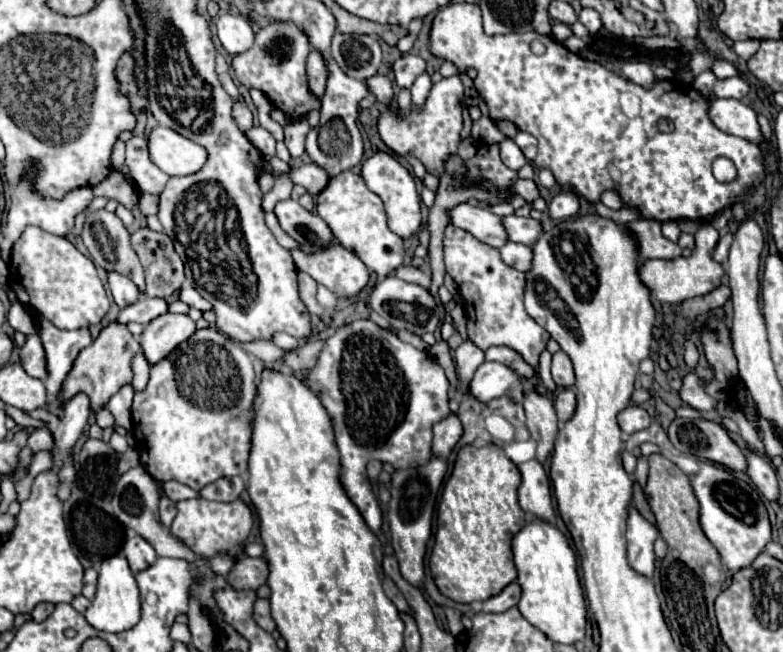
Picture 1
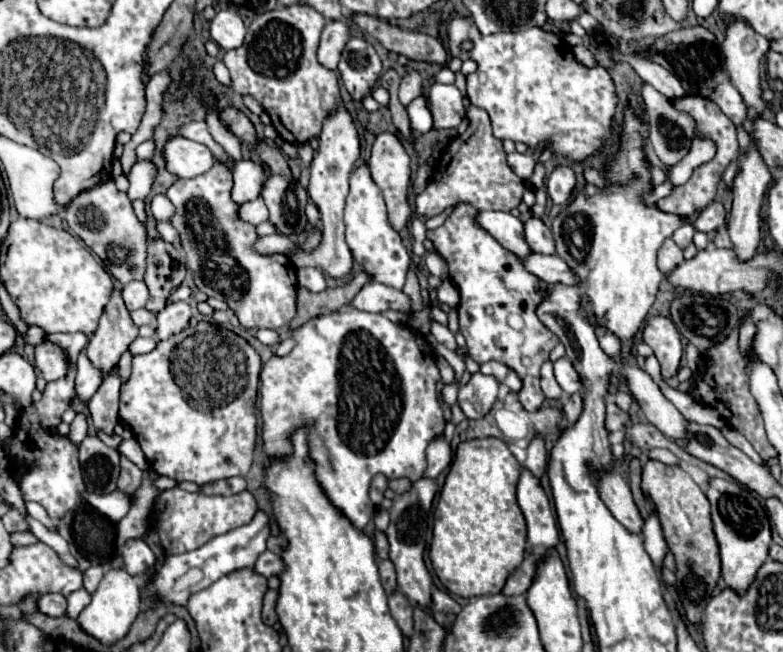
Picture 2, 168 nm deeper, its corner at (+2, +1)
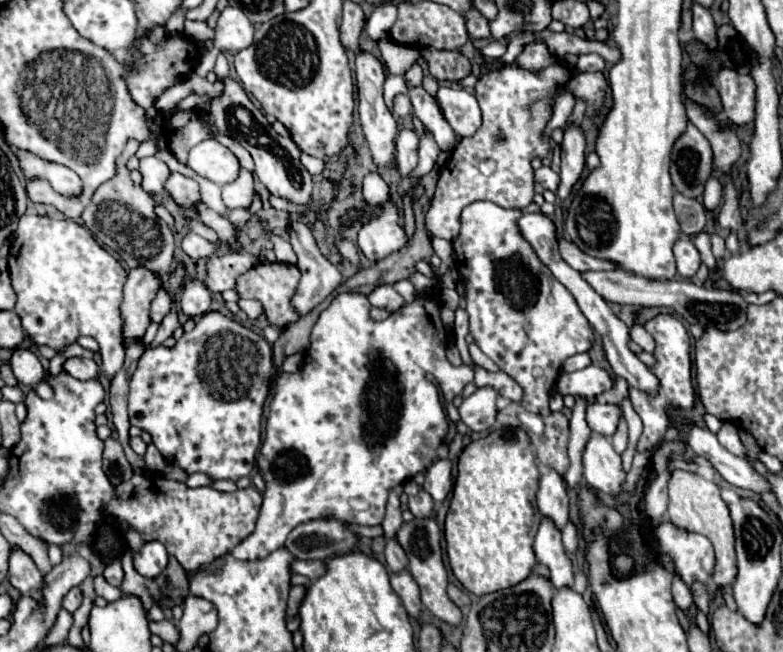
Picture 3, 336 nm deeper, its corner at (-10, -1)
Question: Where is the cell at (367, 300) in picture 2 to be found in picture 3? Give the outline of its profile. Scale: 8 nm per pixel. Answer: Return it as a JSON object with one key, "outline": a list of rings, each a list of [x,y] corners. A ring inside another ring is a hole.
{"outline":[[[390,284],[378,286],[374,292],[368,294],[368,300],[370,300],[370,304],[372,304],[374,308],[384,308],[384,310],[388,310],[388,312],[394,312],[394,310],[398,310],[398,308],[404,306],[402,296],[400,296]]]}

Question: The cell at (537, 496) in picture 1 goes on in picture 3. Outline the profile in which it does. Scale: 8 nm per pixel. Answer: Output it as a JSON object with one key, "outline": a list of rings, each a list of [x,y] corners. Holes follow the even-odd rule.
{"outline":[[[544,516],[540,530],[536,534],[536,540],[534,540],[534,552],[536,552],[538,562],[550,568],[550,580],[554,588],[572,586],[572,576],[574,576],[572,563],[562,548],[560,536],[562,536],[560,528],[550,518]]]}

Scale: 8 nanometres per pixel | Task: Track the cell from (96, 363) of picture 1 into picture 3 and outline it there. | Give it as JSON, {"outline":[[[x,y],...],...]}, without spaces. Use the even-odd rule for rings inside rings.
{"outline":[[[134,268],[128,272],[128,280],[124,284],[124,300],[120,306],[122,312],[122,342],[124,346],[140,340],[150,324],[150,302],[156,290],[162,286],[160,278],[154,278],[146,268]]]}

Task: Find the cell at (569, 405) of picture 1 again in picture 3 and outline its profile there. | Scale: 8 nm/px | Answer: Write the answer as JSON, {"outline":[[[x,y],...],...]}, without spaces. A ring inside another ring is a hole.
{"outline":[[[592,402],[586,408],[586,422],[592,432],[602,436],[612,436],[622,418],[622,410],[616,404],[598,404]]]}

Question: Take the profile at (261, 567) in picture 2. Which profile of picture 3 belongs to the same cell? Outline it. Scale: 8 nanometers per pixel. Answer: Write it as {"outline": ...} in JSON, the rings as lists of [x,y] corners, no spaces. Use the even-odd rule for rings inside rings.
{"outline":[[[294,560],[290,570],[292,570],[292,574],[302,574],[302,576],[308,576],[310,580],[314,580],[324,574],[324,562],[322,560]]]}

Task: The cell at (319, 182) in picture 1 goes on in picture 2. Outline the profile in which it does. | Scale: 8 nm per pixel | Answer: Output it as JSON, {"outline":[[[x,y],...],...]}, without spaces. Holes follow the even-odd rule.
{"outline":[[[240,160],[234,168],[234,186],[232,200],[236,204],[244,204],[256,200],[264,186],[264,168],[254,160]]]}

